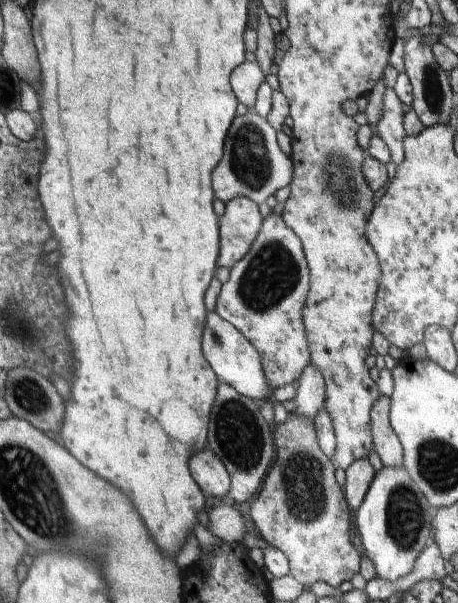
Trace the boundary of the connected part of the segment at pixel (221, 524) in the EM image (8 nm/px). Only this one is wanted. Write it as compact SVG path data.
M221 505L207 509L209 523L207 530L225 542L243 544L245 519L236 506Z

